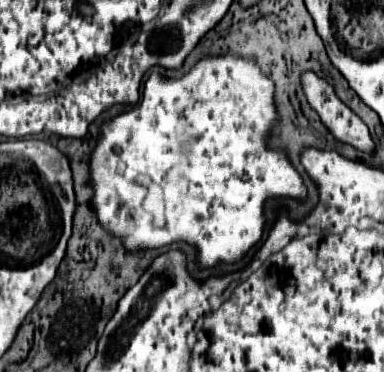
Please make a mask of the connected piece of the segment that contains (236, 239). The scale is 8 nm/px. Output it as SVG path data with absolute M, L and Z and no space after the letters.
M226 50L216 56L206 56L198 60L188 74L182 78L168 78L158 72L150 74L150 78L144 84L142 92L142 102L138 102L132 110L122 112L110 120L106 120L100 128L100 136L96 140L96 146L90 154L90 180L94 188L92 196L92 208L96 212L96 218L100 226L110 232L112 238L118 238L124 246L124 250L130 252L140 252L140 250L158 250L162 246L170 244L188 244L196 250L196 264L200 270L204 268L214 268L218 264L234 264L246 256L246 252L260 242L264 226L266 226L266 216L264 216L264 206L268 200L276 198L292 198L298 202L308 200L308 190L306 184L302 182L302 176L296 172L292 166L288 154L284 148L274 148L270 144L274 126L280 122L280 114L276 110L276 100L274 100L274 82L262 74L260 66L256 64L256 58L240 58L232 50Z

